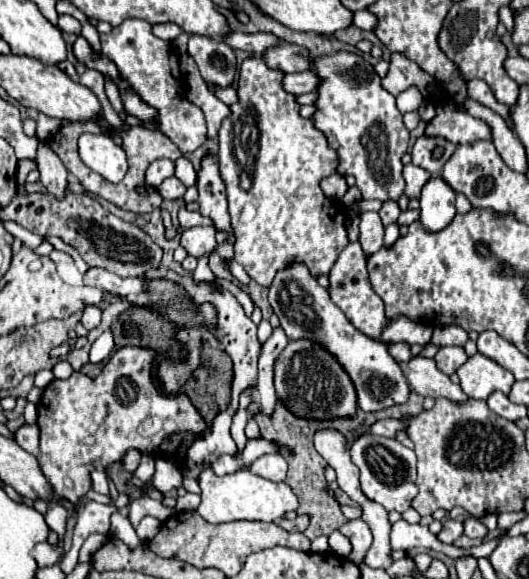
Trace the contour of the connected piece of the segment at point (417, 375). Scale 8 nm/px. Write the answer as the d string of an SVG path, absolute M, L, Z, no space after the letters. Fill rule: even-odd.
M414 356L410 362L400 364L404 370L408 384L414 392L420 396L432 396L432 398L448 398L456 404L462 404L468 400L468 396L462 392L460 384L452 384L452 380L444 374L438 372L434 360Z

